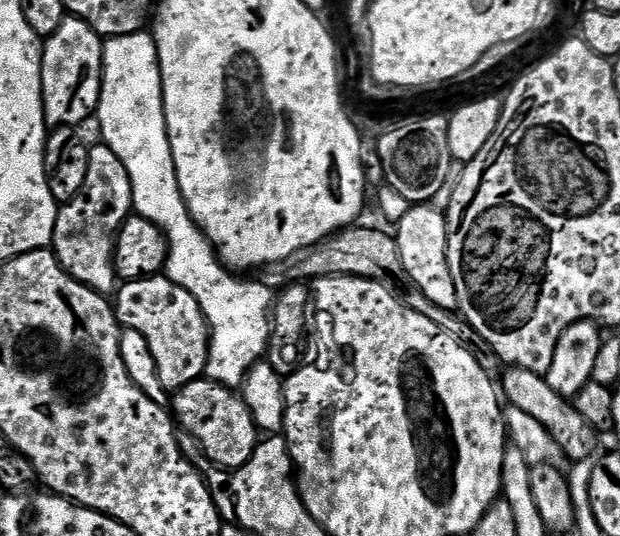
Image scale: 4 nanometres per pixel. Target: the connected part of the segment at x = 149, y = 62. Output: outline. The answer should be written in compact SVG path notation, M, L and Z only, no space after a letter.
M139 32L105 39L102 47L104 64L102 65L102 91L98 101L96 119L102 129L101 141L124 164L132 184L133 209L137 217L147 218L156 228L162 230L166 237L165 277L171 278L184 292L188 292L200 304L206 325L210 331L210 351L206 357L205 377L212 382L231 388L241 387L246 381L246 371L265 355L270 345L272 329L272 307L276 301L275 291L269 290L261 280L245 282L245 277L231 272L218 261L217 253L206 238L202 229L194 223L194 217L186 207L184 196L176 176L176 164L170 147L170 137L166 131L166 113L162 107L162 73L158 67L158 49L154 35L150 32Z

